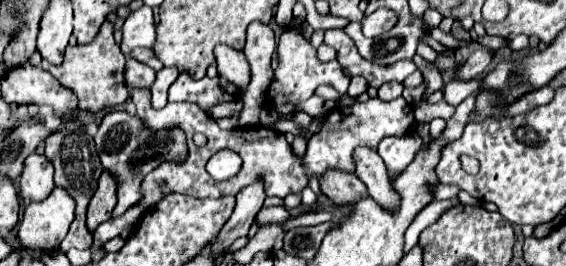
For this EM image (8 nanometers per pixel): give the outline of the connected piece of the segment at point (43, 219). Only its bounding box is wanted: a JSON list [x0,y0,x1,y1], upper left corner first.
[18,187,74,249]

